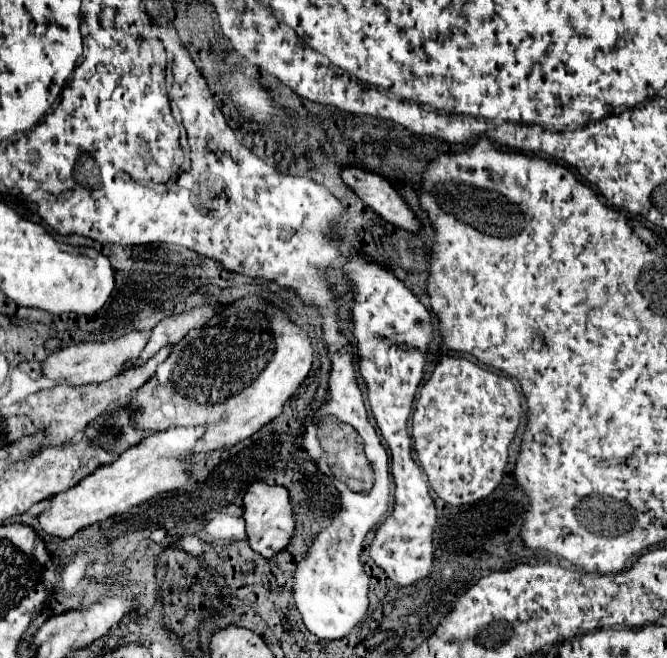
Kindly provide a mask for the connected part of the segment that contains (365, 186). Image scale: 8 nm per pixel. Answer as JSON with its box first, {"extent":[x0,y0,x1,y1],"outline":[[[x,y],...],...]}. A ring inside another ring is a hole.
{"extent":[340,165,420,233],"outline":[[[354,165],[342,167],[340,177],[362,199],[362,203],[374,209],[382,219],[412,233],[420,231],[418,219],[386,177],[364,171]]]}

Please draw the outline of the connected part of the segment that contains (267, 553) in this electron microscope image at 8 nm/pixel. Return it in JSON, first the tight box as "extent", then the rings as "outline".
{"extent":[242,481,294,559],"outline":[[[254,481],[246,491],[242,507],[244,507],[244,521],[246,521],[246,541],[256,553],[268,559],[290,543],[290,537],[294,531],[294,517],[292,517],[292,505],[284,487],[268,485],[264,481]]]}

